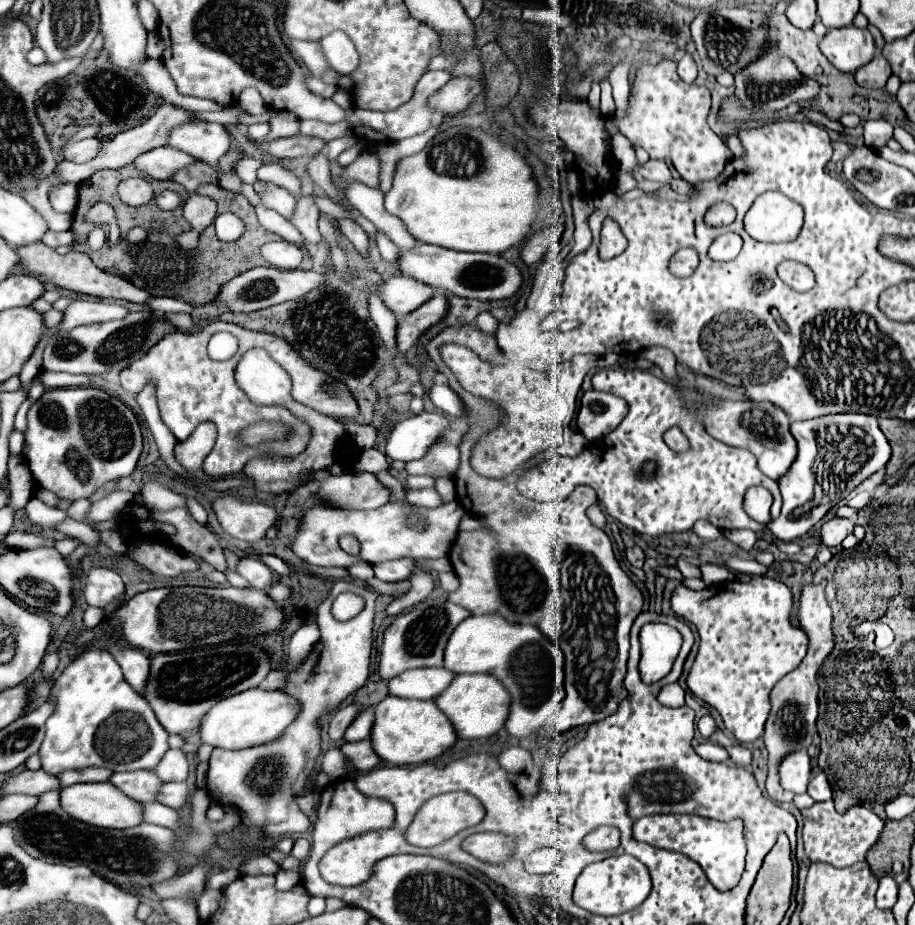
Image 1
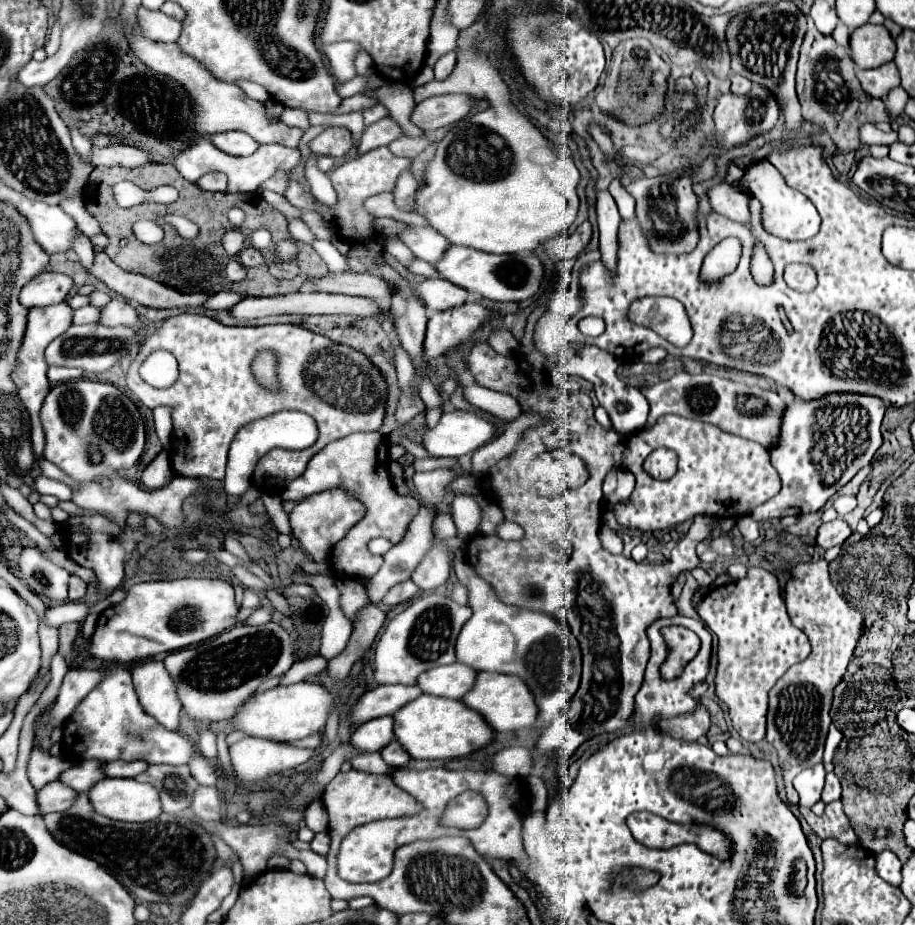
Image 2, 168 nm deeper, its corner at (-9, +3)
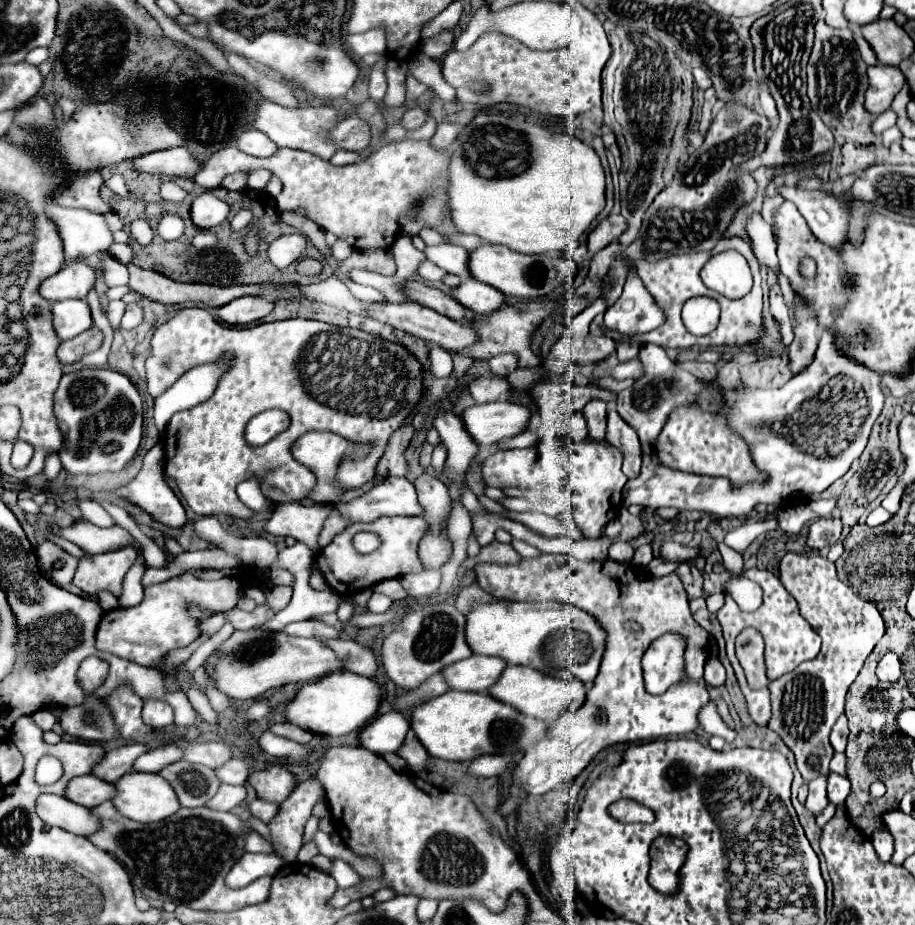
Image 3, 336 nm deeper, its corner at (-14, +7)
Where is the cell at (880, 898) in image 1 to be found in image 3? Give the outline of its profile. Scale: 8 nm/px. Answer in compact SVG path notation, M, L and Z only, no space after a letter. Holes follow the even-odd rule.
M880 827L880 829L872 831L870 841L872 841L878 857L880 857L882 861L890 861L892 853L894 853L894 839L892 839L892 835L888 833L888 829Z

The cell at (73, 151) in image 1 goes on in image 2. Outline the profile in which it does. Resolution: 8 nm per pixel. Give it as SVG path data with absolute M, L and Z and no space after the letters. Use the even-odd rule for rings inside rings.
M109 145L109 147L93 147L91 155L93 165L105 165L105 167L139 167L151 163L149 155L137 147L131 145Z

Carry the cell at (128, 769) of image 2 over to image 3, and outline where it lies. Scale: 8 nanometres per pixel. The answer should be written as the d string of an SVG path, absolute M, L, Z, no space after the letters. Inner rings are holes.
M168 743L166 747L158 747L158 749L152 749L152 751L144 753L144 755L140 755L136 759L134 769L136 771L158 773L166 765L172 765L176 761L182 761L182 757L184 757L184 749L180 745L176 745L176 743Z

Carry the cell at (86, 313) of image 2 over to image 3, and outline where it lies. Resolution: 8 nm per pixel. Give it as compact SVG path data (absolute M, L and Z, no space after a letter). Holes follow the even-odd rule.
M110 301L108 309L106 309L106 317L110 319L110 323L112 323L114 329L118 329L124 311L126 311L126 303L124 301Z

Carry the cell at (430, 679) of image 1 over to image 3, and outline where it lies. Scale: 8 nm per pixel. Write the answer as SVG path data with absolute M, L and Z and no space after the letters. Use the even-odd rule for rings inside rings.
M470 655L444 669L444 677L458 691L488 691L506 669L506 661L486 655Z

